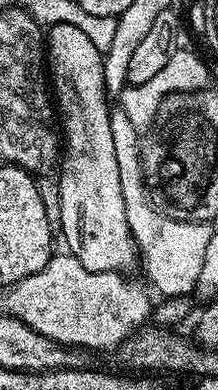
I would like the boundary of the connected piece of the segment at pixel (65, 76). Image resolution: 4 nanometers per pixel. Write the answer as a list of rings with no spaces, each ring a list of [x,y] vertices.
[[[57,24],[46,31],[45,62],[49,67],[53,98],[61,115],[61,130],[65,135],[65,153],[61,158],[63,171],[59,174],[59,195],[57,195],[61,216],[57,222],[58,225],[63,225],[63,238],[67,241],[68,253],[89,272],[122,273],[127,272],[133,264],[136,265],[139,255],[134,236],[131,235],[129,224],[126,222],[125,204],[122,200],[115,157],[116,149],[113,148],[110,131],[112,107],[107,106],[109,95],[103,79],[103,58],[104,51],[97,44],[93,44],[93,40],[89,40],[89,36],[81,32],[81,28],[73,28],[73,24]]]

